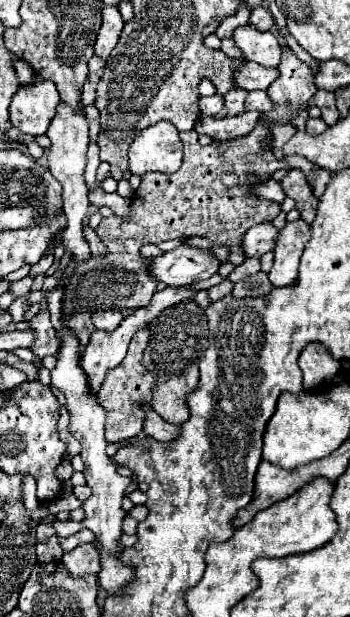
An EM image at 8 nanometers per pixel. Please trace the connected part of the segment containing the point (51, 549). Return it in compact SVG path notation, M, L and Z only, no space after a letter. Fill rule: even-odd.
M53 535L49 537L45 543L37 541L37 561L39 563L51 563L51 561L59 561L63 555L63 549L59 545L59 539Z

